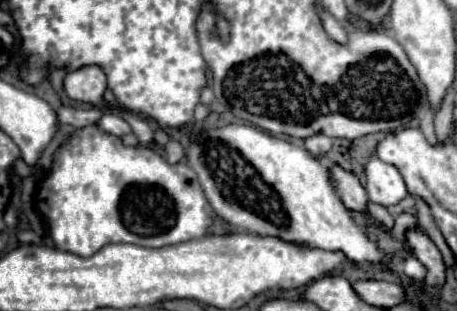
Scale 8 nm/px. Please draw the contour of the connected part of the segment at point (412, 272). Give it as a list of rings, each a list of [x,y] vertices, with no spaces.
[[[410,256],[410,258],[404,260],[402,272],[404,272],[408,278],[412,278],[412,280],[424,280],[424,276],[426,276],[426,268],[424,268],[414,256]]]

